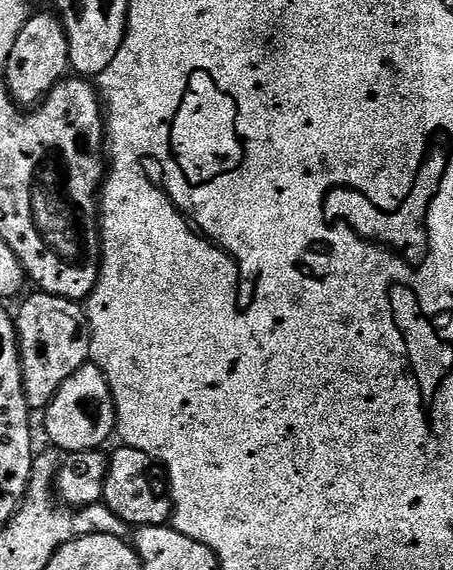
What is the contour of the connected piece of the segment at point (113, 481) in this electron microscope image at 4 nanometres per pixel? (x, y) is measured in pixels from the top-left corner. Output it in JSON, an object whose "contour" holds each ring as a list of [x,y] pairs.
{"contour":[[[118,445],[117,451],[109,454],[109,471],[105,481],[105,497],[103,503],[118,518],[125,521],[130,528],[142,526],[168,526],[173,516],[173,496],[169,492],[169,484],[158,459],[152,458],[139,448]]]}

